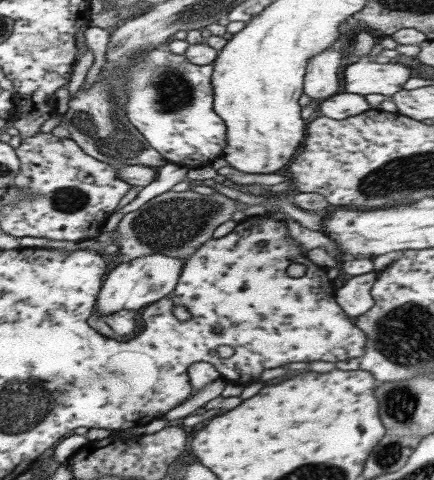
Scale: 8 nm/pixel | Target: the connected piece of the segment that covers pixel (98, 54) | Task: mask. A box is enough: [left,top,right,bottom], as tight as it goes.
[80,26,109,91]

